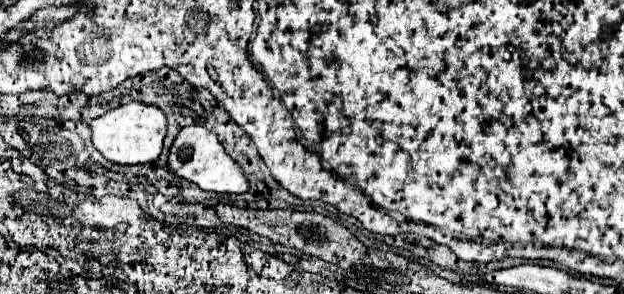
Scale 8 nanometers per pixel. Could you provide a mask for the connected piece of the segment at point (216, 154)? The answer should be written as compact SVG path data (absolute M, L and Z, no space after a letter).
M192 124L180 128L176 134L170 154L168 154L168 170L174 172L178 178L184 178L206 192L218 194L242 194L248 190L248 180L244 178L238 164L224 152L222 144L218 142L216 134L208 132L204 126Z

